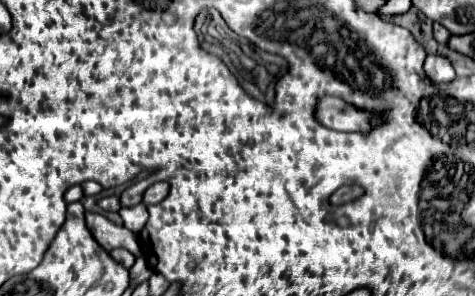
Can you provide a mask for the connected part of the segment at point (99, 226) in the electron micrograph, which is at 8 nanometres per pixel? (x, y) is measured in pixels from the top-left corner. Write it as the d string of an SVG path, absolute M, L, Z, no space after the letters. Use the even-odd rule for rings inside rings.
M86 212L86 226L92 232L94 240L104 250L110 252L114 248L128 248L136 256L142 254L142 248L140 248L140 242L136 238L136 234L132 234L124 226L116 226L108 218L104 218L100 214L92 214L92 212Z

